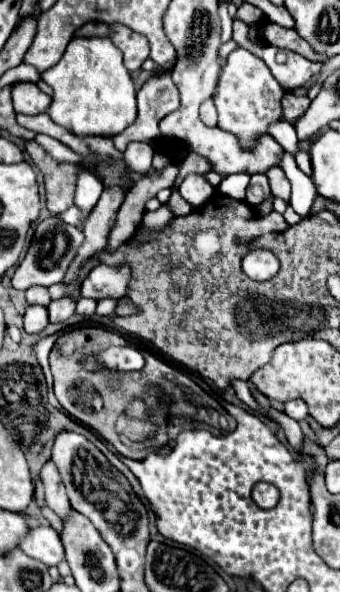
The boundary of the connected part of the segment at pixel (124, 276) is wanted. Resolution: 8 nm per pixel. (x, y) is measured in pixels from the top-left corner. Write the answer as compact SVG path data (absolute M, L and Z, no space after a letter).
M101 263L93 267L91 273L85 277L85 281L81 283L81 297L121 299L125 295L129 279L131 279L131 267L127 263L117 267Z

